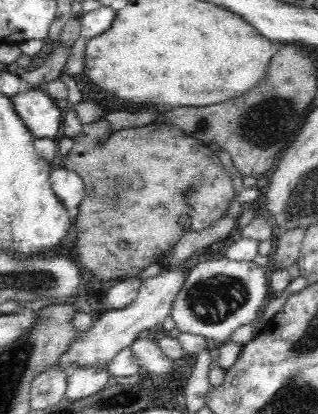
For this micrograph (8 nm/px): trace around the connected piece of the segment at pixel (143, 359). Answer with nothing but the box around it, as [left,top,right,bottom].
[131,337,176,377]

